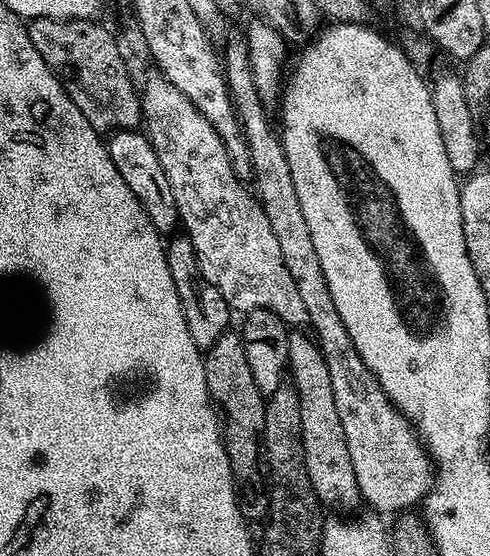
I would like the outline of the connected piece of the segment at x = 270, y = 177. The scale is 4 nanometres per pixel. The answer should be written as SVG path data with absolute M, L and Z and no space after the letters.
M236 34L230 35L224 50L222 46L222 65L228 95L250 148L252 178L256 182L255 197L266 212L266 220L270 220L270 228L274 228L274 236L281 245L283 264L297 285L298 296L305 302L309 327L311 331L314 330L313 335L329 369L334 405L341 418L361 501L380 514L407 511L423 501L425 494L431 493L435 485L431 455L423 446L412 422L390 401L373 373L366 368L365 361L346 332L346 326L342 324L310 237L310 224L306 224L302 204L298 204L298 192L294 192L294 180L290 176L284 144L280 141L273 119L272 122L268 119L269 111L258 96L248 43L241 35L240 38Z

